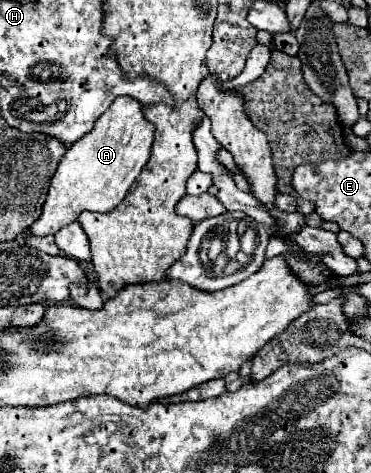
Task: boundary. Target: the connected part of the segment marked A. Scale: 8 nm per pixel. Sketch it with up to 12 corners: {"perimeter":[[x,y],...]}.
{"perimeter":[[117,97],[73,143],[27,233],[107,213],[147,165],[153,125]]}

